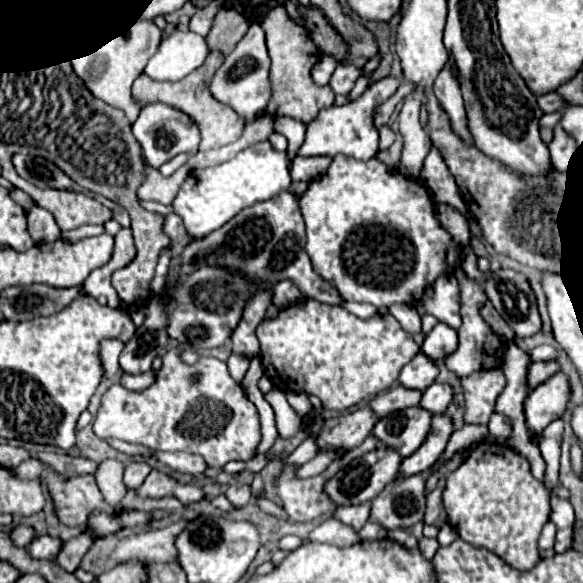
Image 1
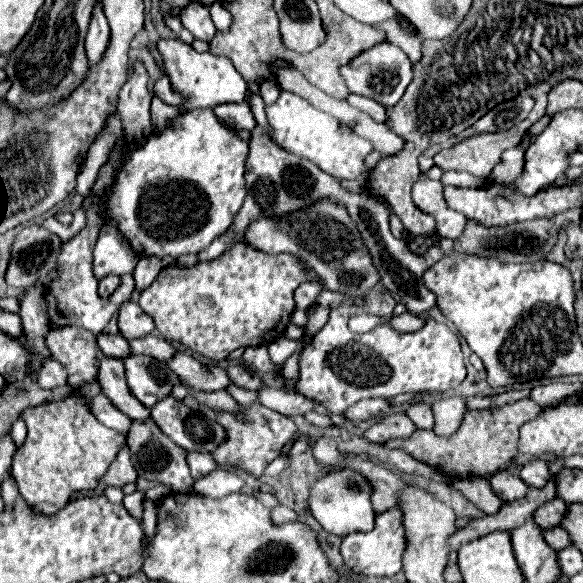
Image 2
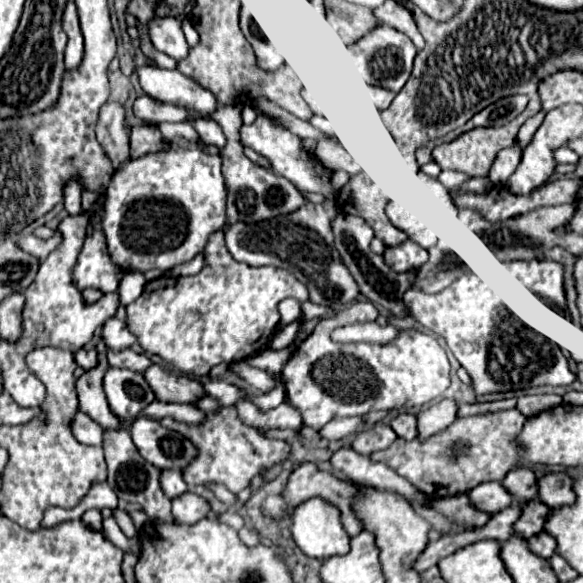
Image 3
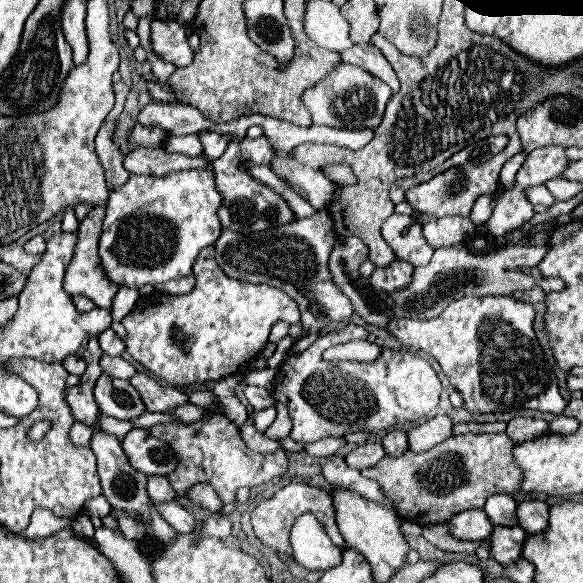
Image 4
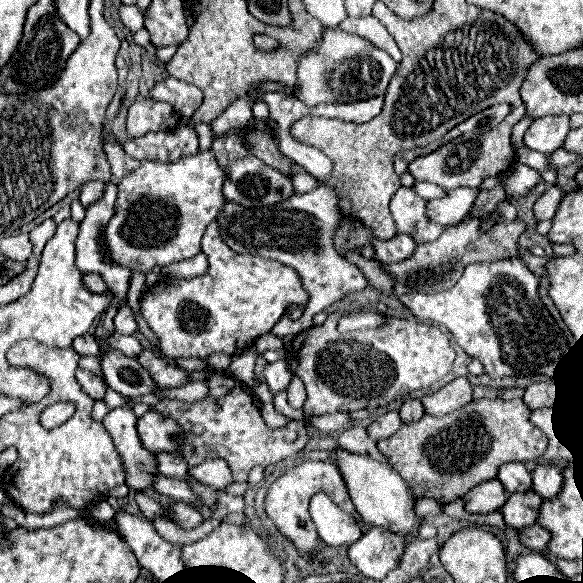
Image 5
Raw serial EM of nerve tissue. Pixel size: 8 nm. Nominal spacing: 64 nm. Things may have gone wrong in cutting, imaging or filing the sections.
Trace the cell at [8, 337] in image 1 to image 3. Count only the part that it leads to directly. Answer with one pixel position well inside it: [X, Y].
[500, 330]

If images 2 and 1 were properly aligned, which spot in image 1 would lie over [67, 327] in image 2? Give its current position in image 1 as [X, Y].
[489, 373]

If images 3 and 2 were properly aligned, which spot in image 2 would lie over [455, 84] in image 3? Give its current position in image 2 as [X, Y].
[453, 90]

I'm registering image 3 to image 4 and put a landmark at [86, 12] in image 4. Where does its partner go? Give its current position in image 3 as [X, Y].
[78, 5]

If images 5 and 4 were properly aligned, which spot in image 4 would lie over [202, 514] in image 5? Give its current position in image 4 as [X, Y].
[182, 535]

